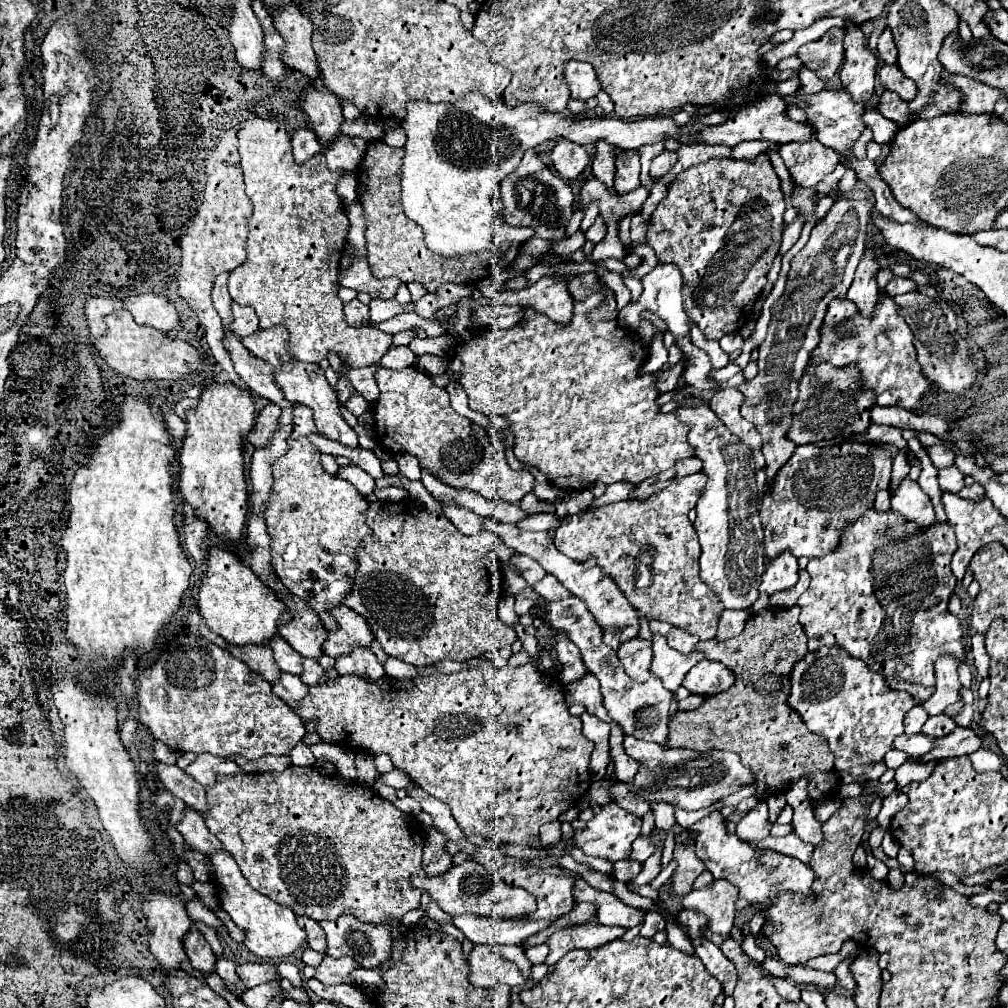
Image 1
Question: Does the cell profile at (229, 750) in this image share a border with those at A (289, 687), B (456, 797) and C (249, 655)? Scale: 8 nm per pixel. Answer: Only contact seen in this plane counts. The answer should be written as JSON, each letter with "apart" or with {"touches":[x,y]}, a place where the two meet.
{"A":{"touches":[281,698]},"B":{"touches":[298,715]},"C":{"touches":[249,667]}}

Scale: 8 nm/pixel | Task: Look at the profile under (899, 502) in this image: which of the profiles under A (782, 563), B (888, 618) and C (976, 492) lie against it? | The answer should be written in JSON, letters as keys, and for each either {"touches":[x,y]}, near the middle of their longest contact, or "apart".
{"A":"apart","B":{"touches":[919,525]},"C":"apart"}

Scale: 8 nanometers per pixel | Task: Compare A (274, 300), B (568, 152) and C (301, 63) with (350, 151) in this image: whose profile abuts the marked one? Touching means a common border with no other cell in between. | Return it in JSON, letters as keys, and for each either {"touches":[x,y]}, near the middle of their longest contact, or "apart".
{"A":{"touches":[327,165]},"B":"apart","C":"apart"}

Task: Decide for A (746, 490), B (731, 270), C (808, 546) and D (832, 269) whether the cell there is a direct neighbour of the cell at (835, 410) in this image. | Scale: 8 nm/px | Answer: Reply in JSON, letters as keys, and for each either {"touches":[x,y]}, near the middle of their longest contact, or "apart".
{"A":"apart","B":"apart","C":{"touches":[807,443]},"D":{"touches":[792,410]}}

